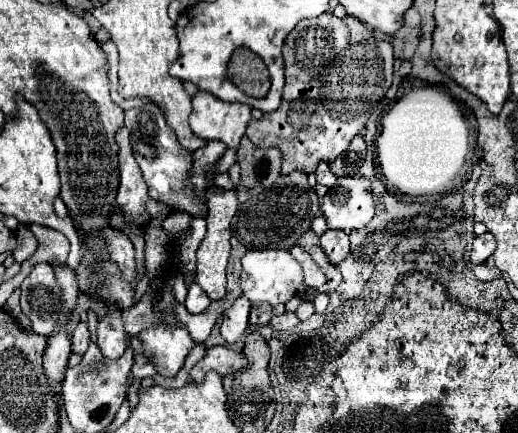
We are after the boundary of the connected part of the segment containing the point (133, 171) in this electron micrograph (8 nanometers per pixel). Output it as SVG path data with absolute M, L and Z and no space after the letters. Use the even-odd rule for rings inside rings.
M121 126L117 130L115 138L119 146L119 192L117 192L117 204L125 212L127 220L135 224L147 224L145 222L145 198L147 186L141 176L141 170L137 170L137 162L131 154L131 144L129 144L129 130Z

